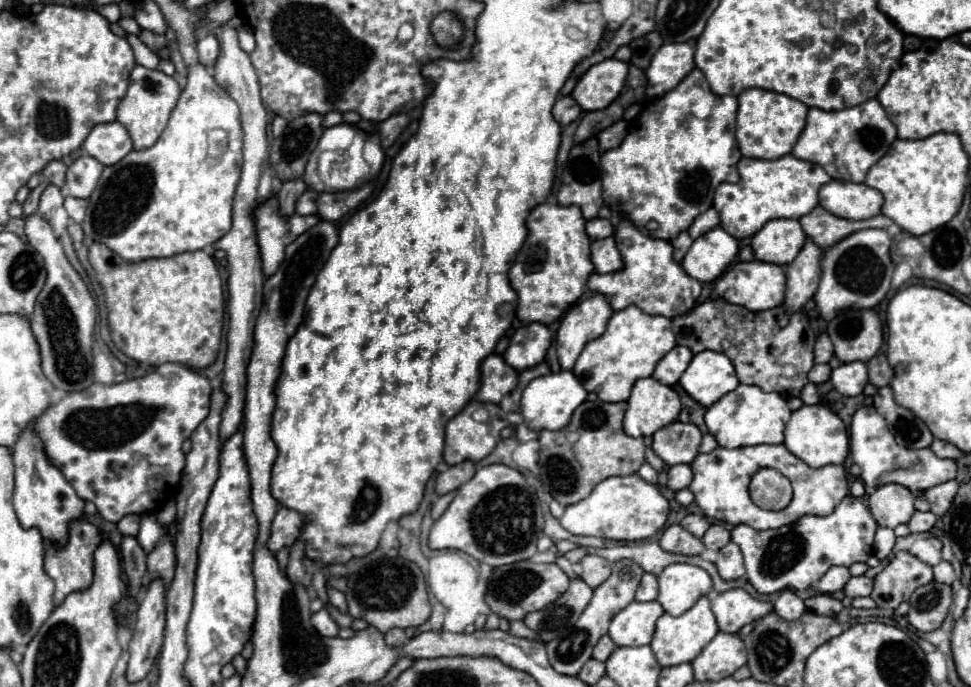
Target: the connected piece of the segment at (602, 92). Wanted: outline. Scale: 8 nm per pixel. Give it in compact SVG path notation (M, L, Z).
M604 59L592 65L576 83L572 97L578 101L582 111L598 111L610 105L622 91L626 81L628 63L618 59Z

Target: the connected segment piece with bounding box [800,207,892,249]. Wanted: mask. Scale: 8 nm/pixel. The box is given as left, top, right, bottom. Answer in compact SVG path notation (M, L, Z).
M816 207L812 213L808 213L806 217L800 219L800 225L804 229L804 233L822 249L832 247L834 243L838 243L840 239L848 237L854 231L866 229L866 227L882 227L886 229L888 225L892 225L892 219L884 217L884 215L876 215L872 219L866 221L850 221L850 219L842 219L832 215L830 211Z

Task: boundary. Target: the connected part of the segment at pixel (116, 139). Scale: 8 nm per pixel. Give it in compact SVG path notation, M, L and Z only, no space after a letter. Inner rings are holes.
M114 121L96 125L82 143L82 149L102 165L116 165L132 151L132 141L128 131L118 121Z

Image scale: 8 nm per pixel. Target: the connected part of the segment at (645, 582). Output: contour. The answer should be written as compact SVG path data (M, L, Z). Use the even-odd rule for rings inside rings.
M644 573L642 583L640 583L638 591L636 591L636 599L638 601L654 601L656 595L658 595L658 579L656 579L656 575Z

